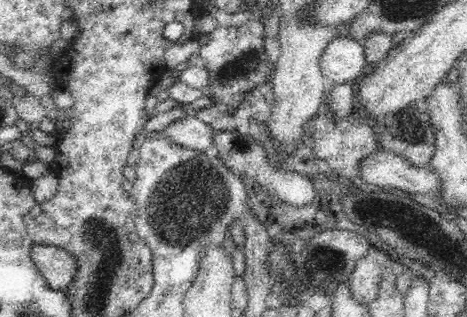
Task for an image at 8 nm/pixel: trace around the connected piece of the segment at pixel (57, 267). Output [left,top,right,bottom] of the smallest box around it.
[30,244,77,291]

